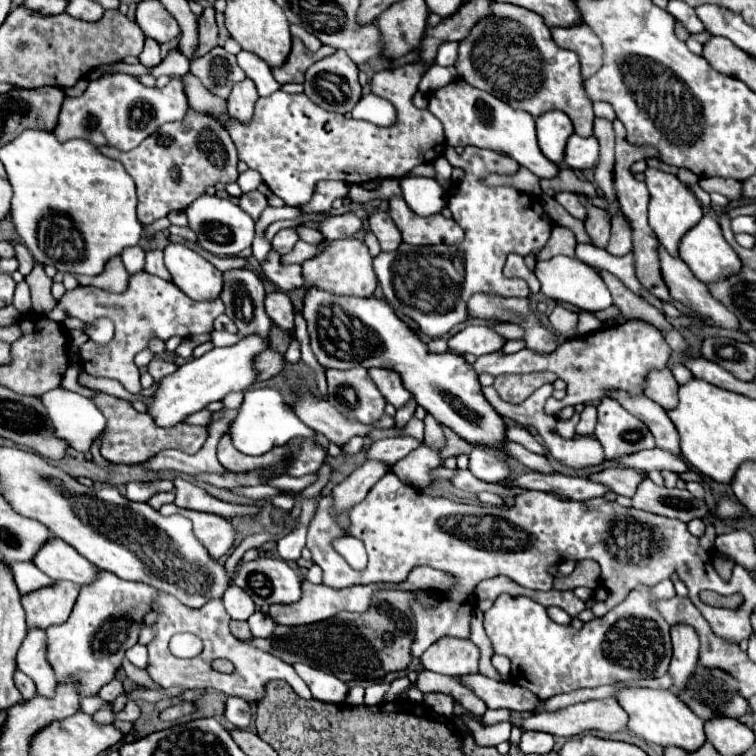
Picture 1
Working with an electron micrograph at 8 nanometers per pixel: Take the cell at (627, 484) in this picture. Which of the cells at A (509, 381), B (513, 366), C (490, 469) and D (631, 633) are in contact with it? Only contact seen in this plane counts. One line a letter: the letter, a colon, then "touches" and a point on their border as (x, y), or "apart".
A: apart
B: apart
C: apart
D: apart

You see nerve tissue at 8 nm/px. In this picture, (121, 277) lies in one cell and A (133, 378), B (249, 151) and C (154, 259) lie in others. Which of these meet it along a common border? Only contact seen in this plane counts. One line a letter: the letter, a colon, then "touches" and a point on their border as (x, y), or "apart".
A: touches (105, 289)
B: apart
C: apart

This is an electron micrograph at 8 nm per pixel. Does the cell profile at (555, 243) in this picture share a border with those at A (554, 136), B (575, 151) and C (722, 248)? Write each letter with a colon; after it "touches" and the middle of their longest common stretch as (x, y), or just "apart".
A: apart
B: apart
C: apart

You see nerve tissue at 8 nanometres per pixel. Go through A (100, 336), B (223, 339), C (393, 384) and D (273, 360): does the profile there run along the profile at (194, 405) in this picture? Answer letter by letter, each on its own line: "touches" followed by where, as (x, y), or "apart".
A: apart
B: touches (229, 345)
C: apart
D: touches (254, 363)

